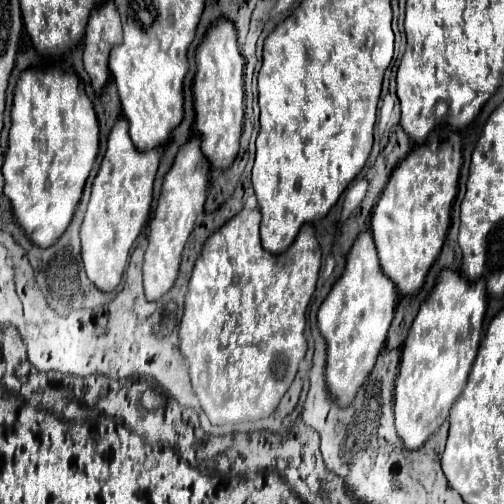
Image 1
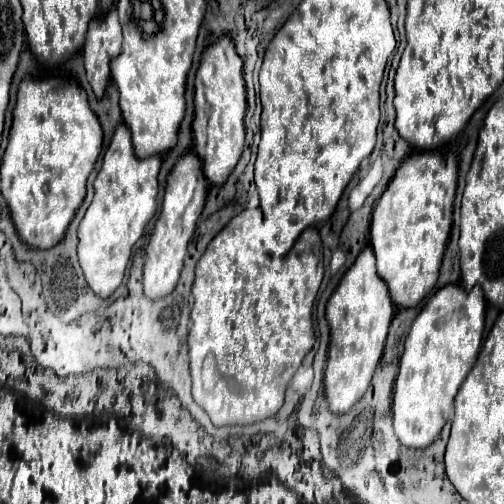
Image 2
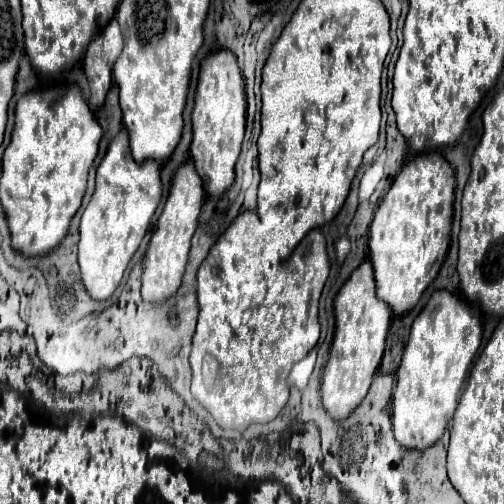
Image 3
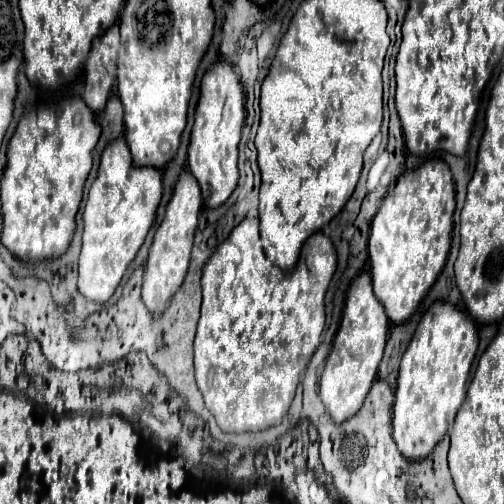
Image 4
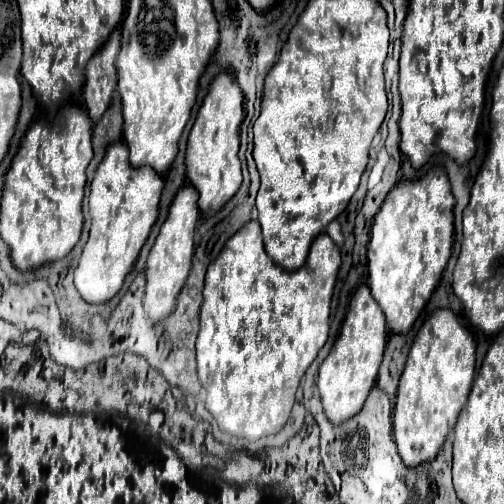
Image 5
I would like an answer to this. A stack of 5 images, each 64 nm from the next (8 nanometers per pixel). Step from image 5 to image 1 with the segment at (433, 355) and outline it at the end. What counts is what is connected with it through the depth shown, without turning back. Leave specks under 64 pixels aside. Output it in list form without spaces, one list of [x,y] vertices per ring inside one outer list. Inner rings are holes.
[[[452,270],[440,274],[436,288],[420,306],[402,348],[400,372],[394,388],[396,430],[406,448],[418,450],[448,418],[474,364],[482,340],[484,312],[484,284],[464,284],[464,278]]]

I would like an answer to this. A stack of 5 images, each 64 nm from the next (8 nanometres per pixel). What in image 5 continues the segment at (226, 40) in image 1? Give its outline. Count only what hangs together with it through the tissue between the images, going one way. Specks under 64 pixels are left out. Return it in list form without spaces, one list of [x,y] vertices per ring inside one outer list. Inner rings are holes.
[[[216,76],[198,110],[198,116],[188,136],[186,150],[186,176],[198,192],[198,208],[206,218],[220,212],[222,206],[238,192],[242,184],[238,158],[238,134],[242,118],[242,90],[238,88],[236,80],[228,80],[228,76]]]

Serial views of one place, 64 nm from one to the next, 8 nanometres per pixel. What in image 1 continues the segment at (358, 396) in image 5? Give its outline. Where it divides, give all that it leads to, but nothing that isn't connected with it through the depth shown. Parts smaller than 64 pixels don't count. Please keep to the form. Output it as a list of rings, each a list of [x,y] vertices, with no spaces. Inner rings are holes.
[[[366,230],[354,242],[346,270],[330,290],[328,298],[318,310],[318,326],[326,338],[328,362],[326,362],[326,386],[338,406],[352,404],[358,390],[368,380],[380,350],[384,348],[398,294],[394,284],[380,272],[372,234]]]

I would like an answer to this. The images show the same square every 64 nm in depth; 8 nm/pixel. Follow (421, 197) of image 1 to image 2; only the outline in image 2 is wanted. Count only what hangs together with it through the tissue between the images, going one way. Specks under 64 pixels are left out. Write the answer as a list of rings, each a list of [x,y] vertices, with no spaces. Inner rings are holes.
[[[428,150],[412,154],[396,170],[392,182],[388,184],[386,192],[382,194],[374,208],[370,224],[370,246],[376,256],[378,276],[386,282],[388,294],[398,308],[416,306],[424,298],[424,294],[436,284],[452,226],[452,202],[456,194],[456,178],[458,178],[458,160],[452,152]]]

